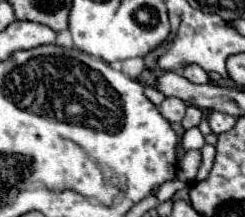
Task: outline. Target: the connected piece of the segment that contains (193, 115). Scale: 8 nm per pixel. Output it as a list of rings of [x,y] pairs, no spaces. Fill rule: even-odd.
[[[187,106],[187,114],[185,114],[185,118],[183,118],[183,128],[185,130],[189,130],[189,128],[193,128],[193,126],[199,126],[199,122],[201,122],[201,118],[203,118],[203,112],[197,108],[197,106]]]

